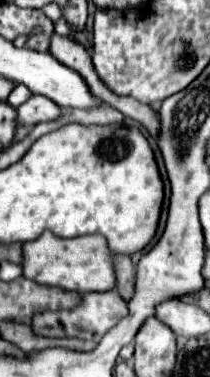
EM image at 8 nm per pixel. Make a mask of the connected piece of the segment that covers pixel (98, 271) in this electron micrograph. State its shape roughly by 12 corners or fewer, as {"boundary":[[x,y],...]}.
{"boundary":[[99,234],[23,246],[23,276],[75,292],[117,286]]}

